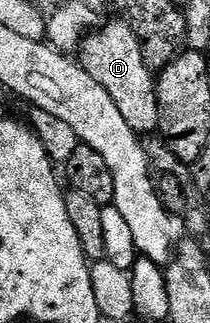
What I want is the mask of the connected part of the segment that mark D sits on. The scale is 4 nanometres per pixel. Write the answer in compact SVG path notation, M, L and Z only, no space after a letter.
M119 18L110 24L88 31L82 44L77 49L77 62L113 98L117 110L121 110L121 118L129 122L136 134L154 133L159 126L159 107L155 93L156 77L151 68L145 66L145 57L141 55L141 42L137 42L137 34L133 34L131 25L126 19Z

